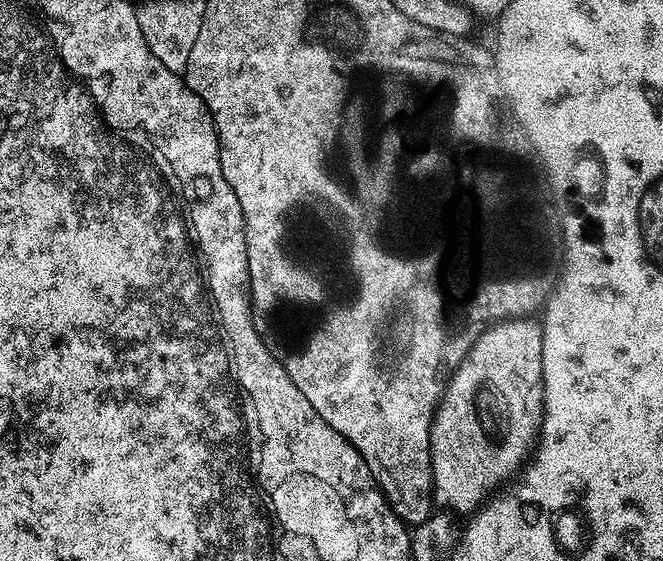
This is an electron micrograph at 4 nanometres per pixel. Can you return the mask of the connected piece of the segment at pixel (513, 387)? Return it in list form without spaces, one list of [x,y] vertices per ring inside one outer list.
[[[536,318],[501,320],[485,328],[482,335],[472,343],[468,356],[452,373],[444,395],[436,405],[430,430],[432,486],[437,505],[449,504],[453,509],[448,508],[453,513],[475,513],[489,499],[490,493],[501,487],[499,484],[507,476],[512,478],[517,475],[518,469],[533,451],[538,440],[540,422],[544,418],[543,333],[541,321]]]

